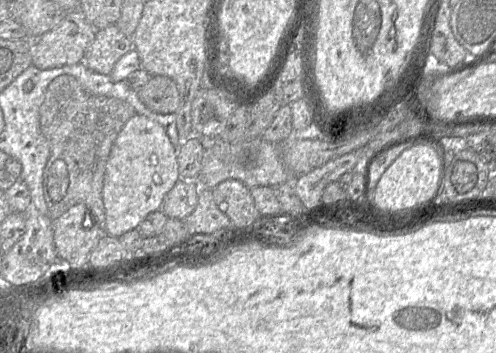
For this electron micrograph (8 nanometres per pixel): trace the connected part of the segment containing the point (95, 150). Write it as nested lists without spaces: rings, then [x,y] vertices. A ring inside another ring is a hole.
[[[61,75],[50,82],[40,106],[39,123],[41,133],[50,145],[50,156],[43,172],[43,194],[51,220],[56,220],[72,206],[83,203],[91,211],[90,217],[104,228],[102,190],[106,162],[117,135],[135,114],[135,109],[124,100],[88,93],[71,75]]]

